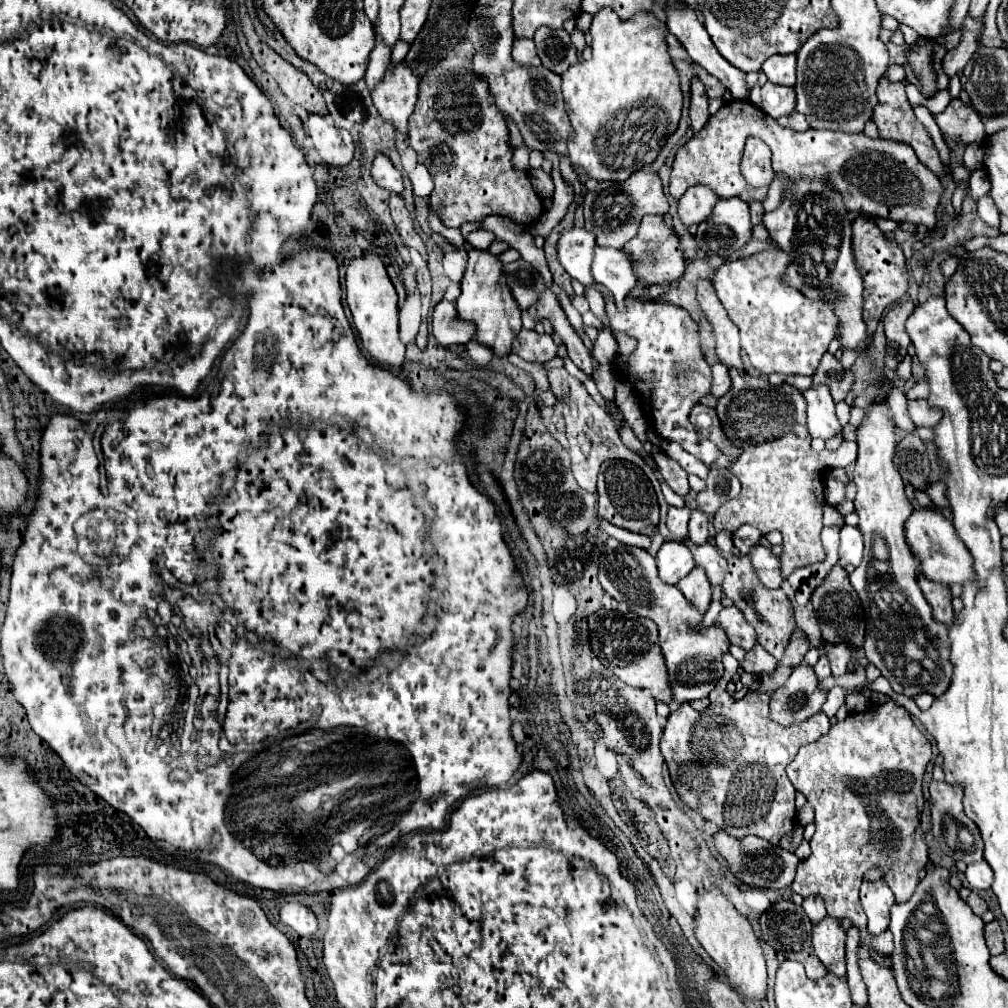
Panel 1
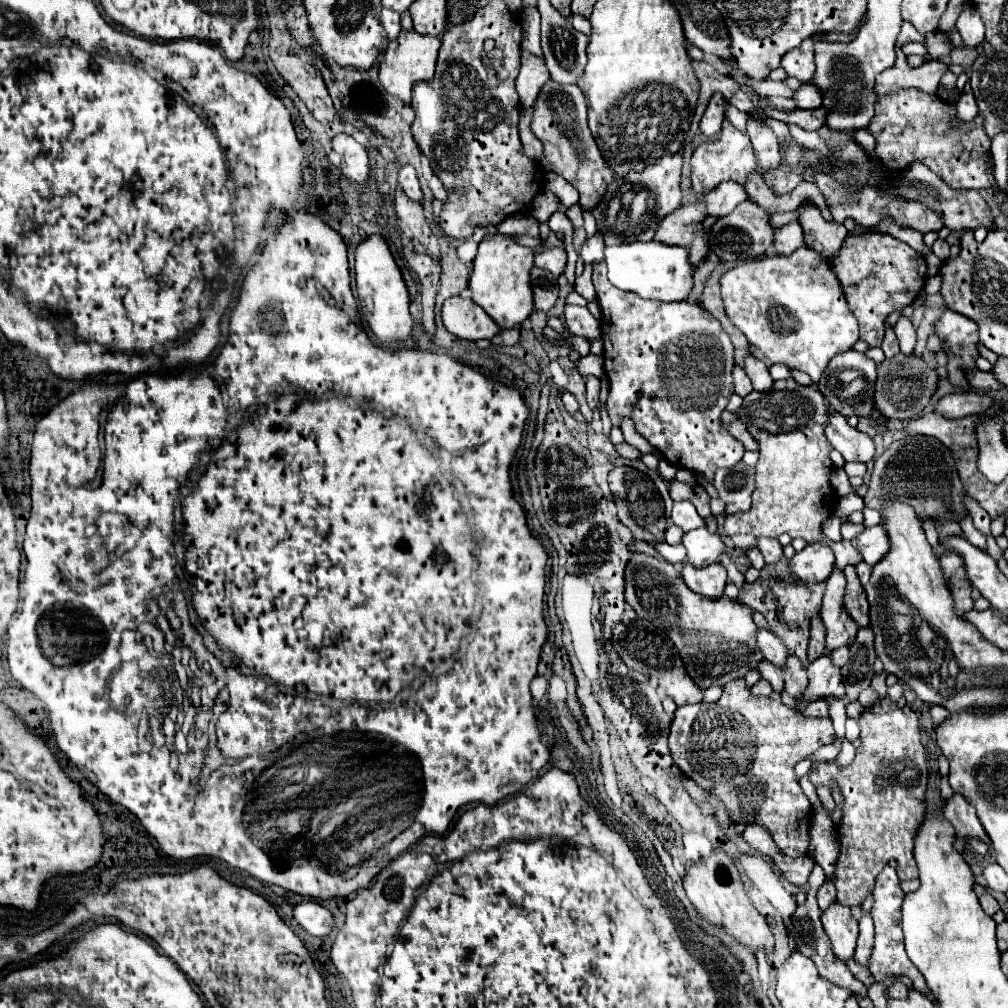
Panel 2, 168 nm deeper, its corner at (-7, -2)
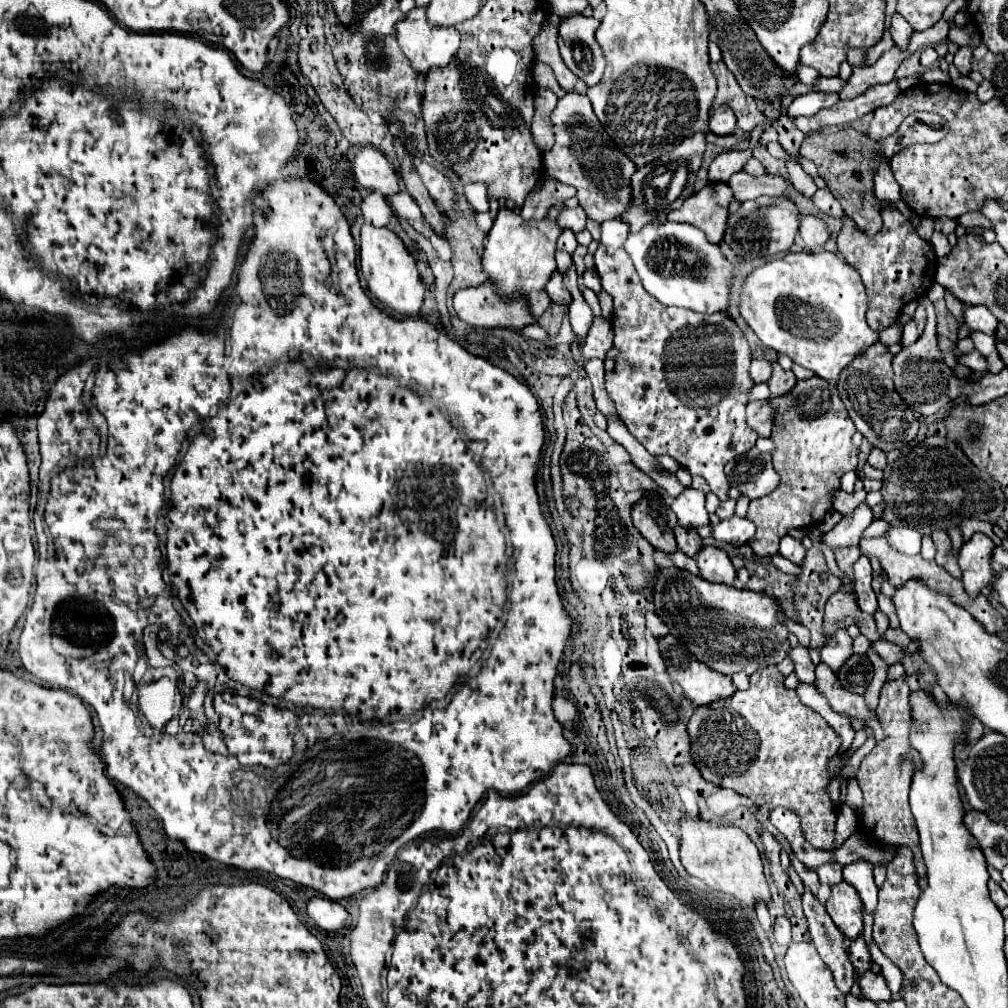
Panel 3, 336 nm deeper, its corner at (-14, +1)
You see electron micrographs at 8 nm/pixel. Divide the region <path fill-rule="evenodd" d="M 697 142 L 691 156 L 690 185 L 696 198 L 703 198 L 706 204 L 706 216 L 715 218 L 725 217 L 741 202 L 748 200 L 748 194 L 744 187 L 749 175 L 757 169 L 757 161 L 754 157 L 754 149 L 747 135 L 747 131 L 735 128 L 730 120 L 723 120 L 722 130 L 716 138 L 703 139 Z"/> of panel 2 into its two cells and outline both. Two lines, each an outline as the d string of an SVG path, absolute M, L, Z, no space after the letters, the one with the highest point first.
M723 120L722 130L716 138L710 140L703 139L697 142L696 148L691 156L691 176L690 185L696 198L703 198L706 192L713 190L717 185L732 181L745 187L749 175L757 169L757 161L754 157L754 149L747 135L747 131L740 131L735 128L730 120Z
M732 181L717 185L703 197L703 203L706 204L706 216L715 216L715 218L725 217L746 200L748 200L748 194L745 193L744 187Z

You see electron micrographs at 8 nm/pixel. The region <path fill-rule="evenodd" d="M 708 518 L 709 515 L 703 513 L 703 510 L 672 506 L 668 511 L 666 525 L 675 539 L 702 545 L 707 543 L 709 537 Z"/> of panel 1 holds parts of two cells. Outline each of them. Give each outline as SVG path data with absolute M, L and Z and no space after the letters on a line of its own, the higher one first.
M684 506L682 508L670 507L668 511L668 526L669 532L673 534L675 539L688 542L689 539L689 520L691 518L691 508Z
M697 508L691 509L691 518L689 520L689 539L694 544L705 544L708 540L709 515L703 513L703 510Z

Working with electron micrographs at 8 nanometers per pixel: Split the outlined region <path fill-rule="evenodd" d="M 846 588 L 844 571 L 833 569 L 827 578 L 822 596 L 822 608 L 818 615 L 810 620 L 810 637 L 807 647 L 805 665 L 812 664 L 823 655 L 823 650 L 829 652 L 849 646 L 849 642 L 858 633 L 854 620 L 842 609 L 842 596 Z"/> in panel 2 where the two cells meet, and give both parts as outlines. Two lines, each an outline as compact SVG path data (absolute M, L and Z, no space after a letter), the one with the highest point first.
M833 569L827 578L822 596L822 608L818 614L826 628L825 648L831 651L849 646L858 633L854 620L842 609L842 596L846 588L844 571Z
M818 615L810 620L810 637L807 647L807 659L805 665L812 664L823 655L826 642L826 628Z

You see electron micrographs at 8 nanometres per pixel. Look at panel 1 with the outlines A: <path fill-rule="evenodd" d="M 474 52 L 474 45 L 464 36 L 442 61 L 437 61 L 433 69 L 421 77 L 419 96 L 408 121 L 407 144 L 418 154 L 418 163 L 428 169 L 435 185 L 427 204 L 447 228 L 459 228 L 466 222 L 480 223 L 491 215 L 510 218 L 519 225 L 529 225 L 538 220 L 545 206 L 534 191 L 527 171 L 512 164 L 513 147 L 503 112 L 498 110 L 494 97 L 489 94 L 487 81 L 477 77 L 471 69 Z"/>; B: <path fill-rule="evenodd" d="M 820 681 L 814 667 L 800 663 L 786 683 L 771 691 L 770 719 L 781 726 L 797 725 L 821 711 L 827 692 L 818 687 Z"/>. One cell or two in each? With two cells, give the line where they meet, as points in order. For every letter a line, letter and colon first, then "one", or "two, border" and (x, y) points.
A: one
B: one

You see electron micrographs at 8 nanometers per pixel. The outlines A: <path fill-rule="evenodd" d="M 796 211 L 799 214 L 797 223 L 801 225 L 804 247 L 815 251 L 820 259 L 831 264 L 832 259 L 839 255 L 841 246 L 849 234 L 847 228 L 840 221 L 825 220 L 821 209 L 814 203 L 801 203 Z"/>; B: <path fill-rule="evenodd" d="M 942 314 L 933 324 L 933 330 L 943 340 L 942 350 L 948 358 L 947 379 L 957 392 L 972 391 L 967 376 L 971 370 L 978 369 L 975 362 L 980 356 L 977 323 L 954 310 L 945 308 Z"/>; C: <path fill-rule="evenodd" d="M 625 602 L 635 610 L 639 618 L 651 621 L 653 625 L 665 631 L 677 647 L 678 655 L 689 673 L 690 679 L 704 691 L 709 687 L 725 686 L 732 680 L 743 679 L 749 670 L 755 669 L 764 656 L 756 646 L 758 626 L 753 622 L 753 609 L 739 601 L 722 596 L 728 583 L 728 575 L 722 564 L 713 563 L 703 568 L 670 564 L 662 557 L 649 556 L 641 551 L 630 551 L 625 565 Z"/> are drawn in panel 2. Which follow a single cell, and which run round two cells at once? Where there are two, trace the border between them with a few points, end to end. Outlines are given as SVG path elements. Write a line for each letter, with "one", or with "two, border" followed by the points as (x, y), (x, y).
A: one
B: one
C: two, border (681, 568), (681, 579), (692, 591), (706, 598), (714, 599), (721, 597)

